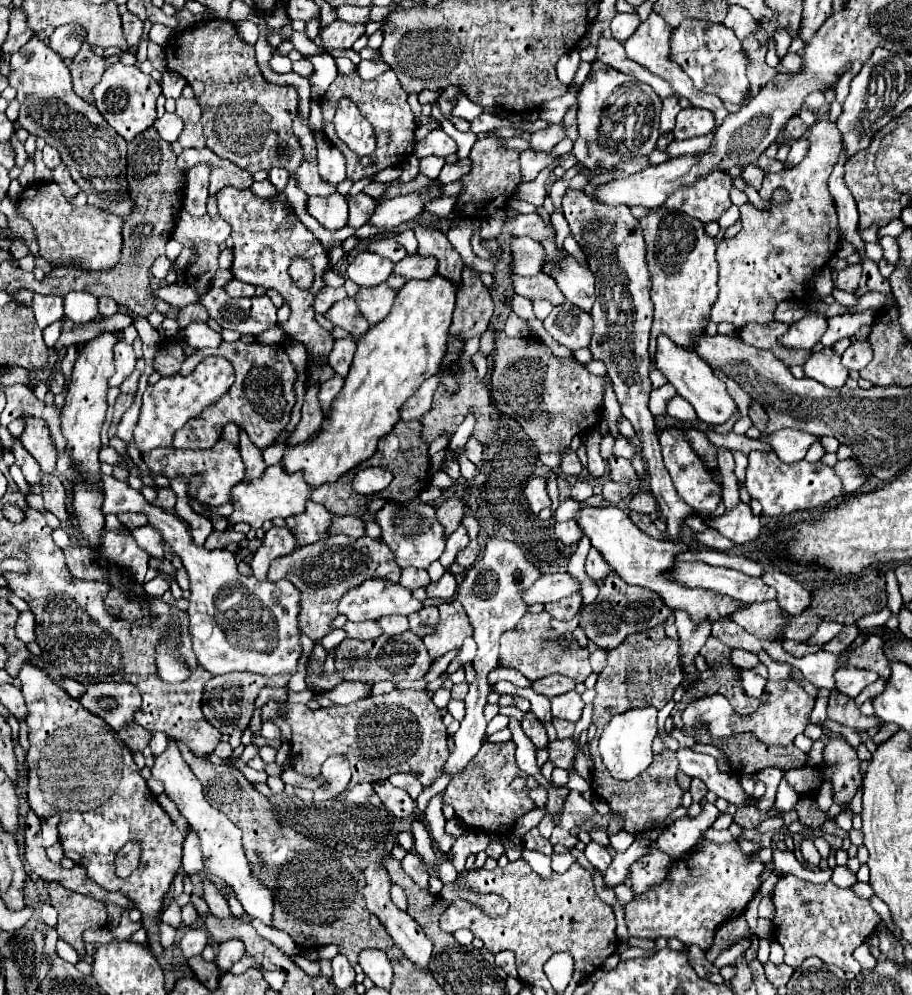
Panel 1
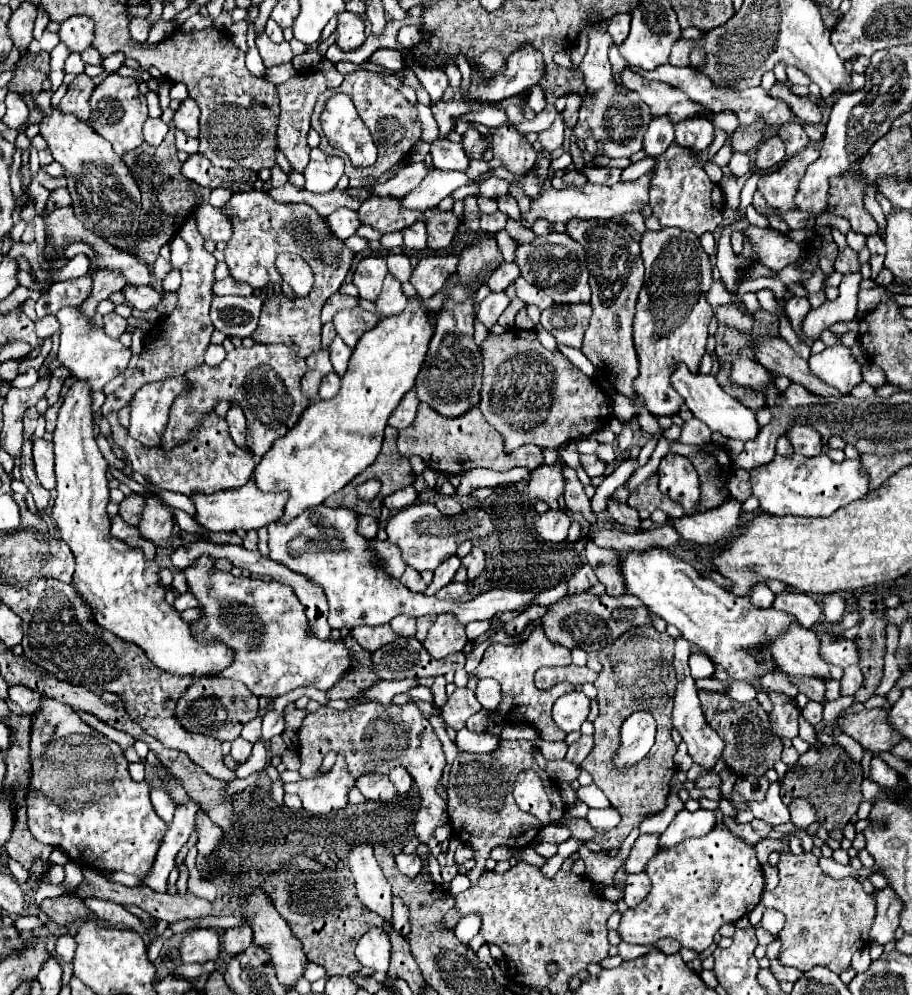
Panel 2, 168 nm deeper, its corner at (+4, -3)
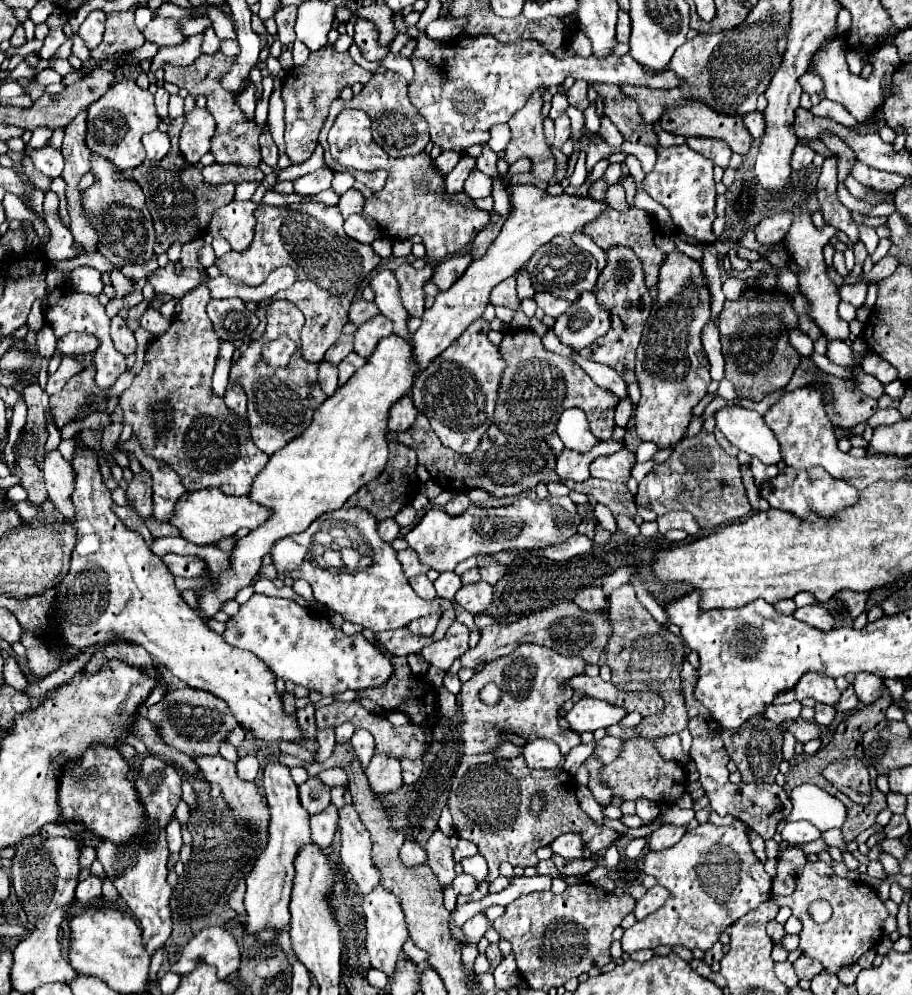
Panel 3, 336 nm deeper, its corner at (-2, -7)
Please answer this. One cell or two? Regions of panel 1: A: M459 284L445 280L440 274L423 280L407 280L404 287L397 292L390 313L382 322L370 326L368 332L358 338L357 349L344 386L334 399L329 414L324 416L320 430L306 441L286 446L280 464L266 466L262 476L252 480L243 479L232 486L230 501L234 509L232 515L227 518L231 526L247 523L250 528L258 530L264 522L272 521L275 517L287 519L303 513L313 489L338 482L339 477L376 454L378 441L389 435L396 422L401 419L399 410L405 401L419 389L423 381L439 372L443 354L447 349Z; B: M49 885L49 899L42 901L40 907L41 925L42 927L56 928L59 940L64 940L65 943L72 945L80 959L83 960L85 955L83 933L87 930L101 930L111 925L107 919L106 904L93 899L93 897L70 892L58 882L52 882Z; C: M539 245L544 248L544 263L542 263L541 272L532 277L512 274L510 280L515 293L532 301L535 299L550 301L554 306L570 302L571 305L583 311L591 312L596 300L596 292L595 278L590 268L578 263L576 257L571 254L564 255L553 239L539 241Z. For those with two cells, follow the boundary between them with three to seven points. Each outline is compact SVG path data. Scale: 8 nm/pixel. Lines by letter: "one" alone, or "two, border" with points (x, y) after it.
A: two, border (280, 464), (280, 467), (289, 474), (297, 471), (300, 472), (312, 490)
B: two, border (47, 902), (56, 911), (56, 927)
C: two, border (541, 272), (549, 274), (553, 278), (566, 301)

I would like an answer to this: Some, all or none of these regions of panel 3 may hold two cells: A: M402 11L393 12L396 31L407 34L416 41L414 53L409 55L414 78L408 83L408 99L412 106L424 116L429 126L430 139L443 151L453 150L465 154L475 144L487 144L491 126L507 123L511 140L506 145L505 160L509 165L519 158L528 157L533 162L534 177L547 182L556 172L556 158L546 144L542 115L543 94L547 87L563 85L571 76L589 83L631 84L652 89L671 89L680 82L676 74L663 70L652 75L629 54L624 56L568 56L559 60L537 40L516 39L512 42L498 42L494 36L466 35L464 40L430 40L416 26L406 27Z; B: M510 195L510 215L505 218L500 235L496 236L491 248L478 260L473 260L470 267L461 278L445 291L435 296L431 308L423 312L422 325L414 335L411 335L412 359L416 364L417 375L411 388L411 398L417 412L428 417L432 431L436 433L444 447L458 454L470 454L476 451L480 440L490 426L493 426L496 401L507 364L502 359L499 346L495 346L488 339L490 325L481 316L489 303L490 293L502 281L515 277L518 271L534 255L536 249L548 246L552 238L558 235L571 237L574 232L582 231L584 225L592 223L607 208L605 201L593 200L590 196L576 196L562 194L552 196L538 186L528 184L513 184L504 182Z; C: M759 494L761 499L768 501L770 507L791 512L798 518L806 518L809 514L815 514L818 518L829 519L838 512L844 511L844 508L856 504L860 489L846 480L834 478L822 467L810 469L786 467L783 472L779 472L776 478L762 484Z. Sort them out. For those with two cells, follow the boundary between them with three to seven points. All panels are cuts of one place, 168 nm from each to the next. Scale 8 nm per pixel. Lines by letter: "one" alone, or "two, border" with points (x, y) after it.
A: two, border (546, 87), (538, 87), (507, 123)
B: two, border (481, 317), (477, 317), (424, 369), (417, 373)
C: one

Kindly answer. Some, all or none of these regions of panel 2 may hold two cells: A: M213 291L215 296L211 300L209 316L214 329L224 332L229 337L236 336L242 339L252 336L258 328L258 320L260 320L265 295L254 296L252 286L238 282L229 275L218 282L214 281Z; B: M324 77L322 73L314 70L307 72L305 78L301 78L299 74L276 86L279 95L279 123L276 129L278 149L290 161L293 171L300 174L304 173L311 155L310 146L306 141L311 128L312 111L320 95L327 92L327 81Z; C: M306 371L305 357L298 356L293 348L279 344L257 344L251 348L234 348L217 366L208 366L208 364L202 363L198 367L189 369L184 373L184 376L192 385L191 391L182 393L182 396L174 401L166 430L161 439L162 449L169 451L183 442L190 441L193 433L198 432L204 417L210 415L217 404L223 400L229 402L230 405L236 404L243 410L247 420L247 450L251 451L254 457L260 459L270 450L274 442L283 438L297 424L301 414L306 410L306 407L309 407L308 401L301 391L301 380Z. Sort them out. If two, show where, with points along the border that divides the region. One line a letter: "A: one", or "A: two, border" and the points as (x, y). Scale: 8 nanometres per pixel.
A: two, border (252, 294), (244, 296), (233, 294), (215, 295)
B: one
C: one

